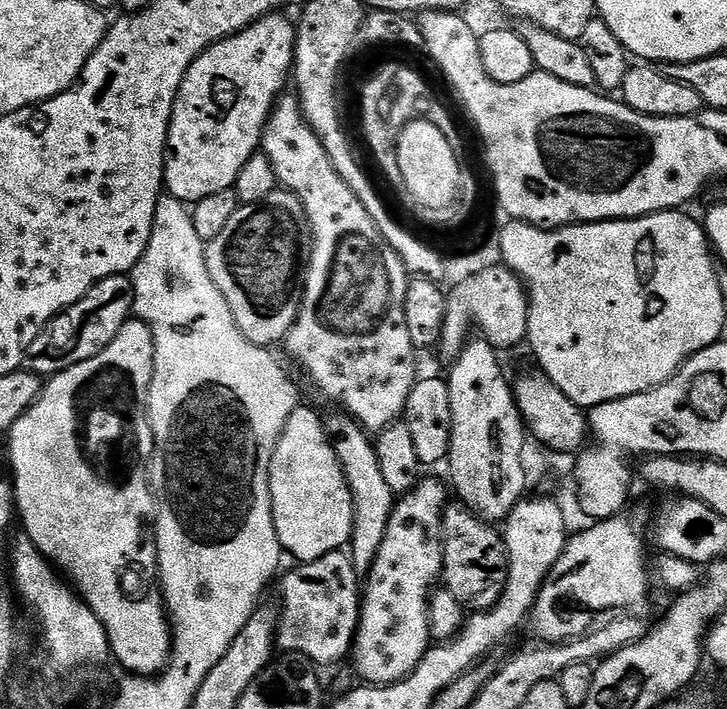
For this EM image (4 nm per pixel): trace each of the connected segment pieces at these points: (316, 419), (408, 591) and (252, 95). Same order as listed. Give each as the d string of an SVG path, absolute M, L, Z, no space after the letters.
M298 406L294 410L294 414L290 414L290 418L284 427L284 433L280 435L280 441L274 450L272 461L270 462L270 498L272 499L272 513L274 514L274 530L278 534L278 542L280 543L281 549L283 549L287 555L289 552L289 554L296 559L296 562L317 560L331 552L341 551L341 549L351 541L352 527L354 526L354 502L352 501L350 486L344 477L344 471L340 465L340 460L336 457L336 450L333 441L328 435L325 421L323 419L320 421L320 416L314 409L304 407L305 406Z
M421 479L392 508L386 538L382 538L382 546L366 574L360 621L350 653L350 661L365 685L405 680L433 647L430 601L444 570L444 509L450 503L446 484L445 488L440 480Z
M287 15L263 16L250 27L210 46L192 63L190 70L186 70L186 78L176 95L172 121L168 127L168 150L164 166L167 195L191 206L210 194L235 189L242 166L246 166L251 156L257 155L268 115L285 91L284 83L287 85L290 80L296 49L296 24L284 16Z

